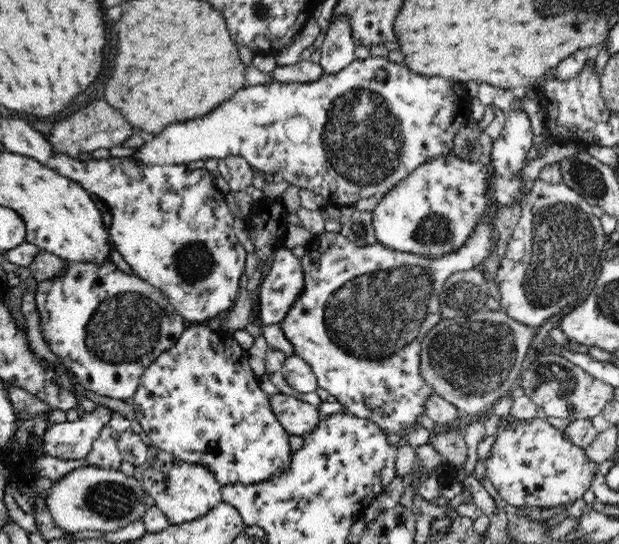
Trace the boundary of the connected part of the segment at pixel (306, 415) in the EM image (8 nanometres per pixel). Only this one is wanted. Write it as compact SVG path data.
M282 393L269 395L269 402L278 422L289 434L304 438L318 427L321 419L318 406Z

